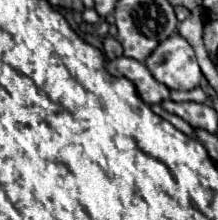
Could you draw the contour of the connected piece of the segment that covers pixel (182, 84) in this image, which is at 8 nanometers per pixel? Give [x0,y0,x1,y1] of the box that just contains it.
[146,33,202,91]

